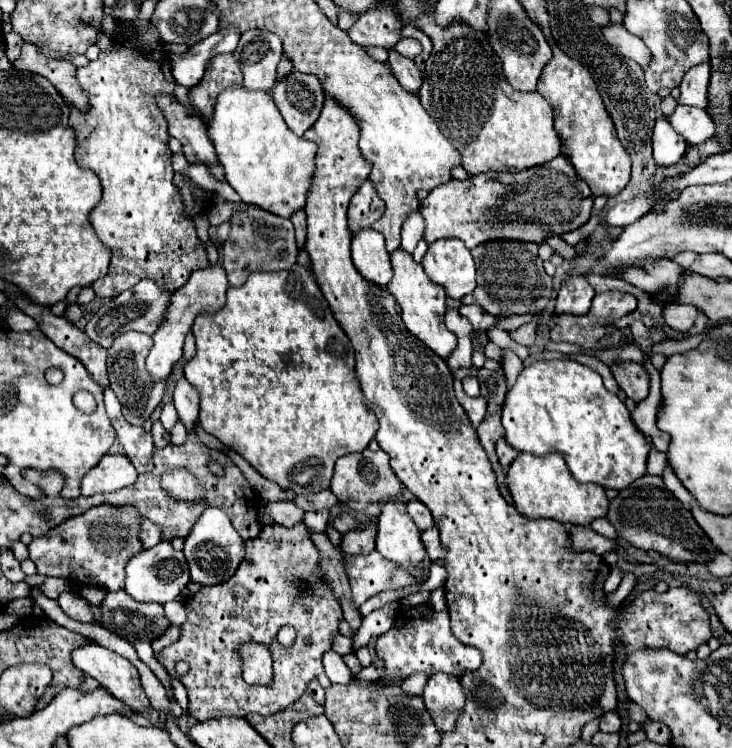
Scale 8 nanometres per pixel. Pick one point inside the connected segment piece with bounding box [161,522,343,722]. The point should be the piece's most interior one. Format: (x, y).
(279, 582)

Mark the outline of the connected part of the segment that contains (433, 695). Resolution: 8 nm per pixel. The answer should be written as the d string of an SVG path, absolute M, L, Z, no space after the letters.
M443 672L431 676L423 692L423 702L439 732L453 730L465 706L465 692L461 688L461 680Z

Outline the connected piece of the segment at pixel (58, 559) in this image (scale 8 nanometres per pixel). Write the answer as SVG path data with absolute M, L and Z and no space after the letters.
M97 506L77 518L65 520L61 526L49 530L29 544L29 558L43 576L59 576L83 586L99 586L107 592L123 590L125 562L143 550L139 540L139 526L143 518L133 506Z

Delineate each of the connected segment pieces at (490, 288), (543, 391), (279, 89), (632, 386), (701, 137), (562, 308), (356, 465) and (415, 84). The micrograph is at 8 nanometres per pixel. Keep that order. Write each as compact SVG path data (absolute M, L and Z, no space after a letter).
M485 242L473 248L471 254L477 264L477 288L473 290L473 294L461 298L463 304L479 304L495 318L543 312L551 296L551 278L543 270L535 242Z
M569 358L539 360L523 368L503 408L505 438L521 452L563 454L579 482L623 490L647 472L649 442L631 422L627 406L605 390L601 376Z
M291 72L275 84L273 100L287 126L297 136L303 136L303 132L317 122L325 102L325 92L315 76Z
M619 360L611 364L611 372L619 384L619 388L633 402L641 402L649 394L649 372L639 362Z
M677 106L677 110L667 118L671 126L687 140L687 144L703 144L715 136L715 122L709 118L707 110L693 106Z
M569 276L567 280L563 280L559 288L555 312L557 314L569 312L575 316L583 316L589 312L593 296L595 296L595 290L589 286L585 276Z
M369 448L359 454L341 456L335 464L335 474L331 478L331 492L337 496L341 504L347 504L351 510L363 512L369 504L387 502L401 492L403 484L397 480L389 466L389 456L383 450L371 452Z
M389 50L389 66L391 66L395 78L399 80L399 84L405 86L405 90L419 92L421 72L419 72L419 68L415 66L415 62L411 58L405 58L405 56L397 54L395 50Z

